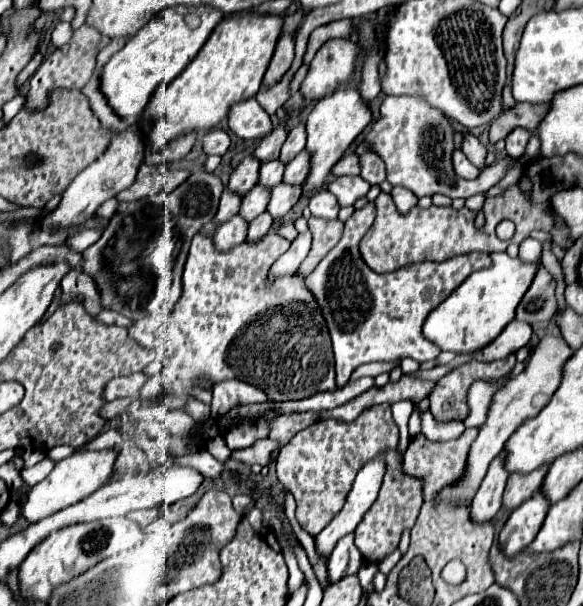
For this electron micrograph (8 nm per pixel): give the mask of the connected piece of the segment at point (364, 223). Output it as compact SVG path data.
M375 204L355 210L345 222L345 232L339 244L319 262L319 266L307 276L307 286L315 294L323 316L329 326L335 352L337 388L345 386L351 372L367 362L391 362L401 358L413 358L419 364L439 356L435 348L423 336L421 328L433 308L437 308L471 272L491 266L491 256L485 252L471 252L449 258L445 262L417 262L391 274L375 274L365 266L359 254L359 240L371 228L375 220Z

